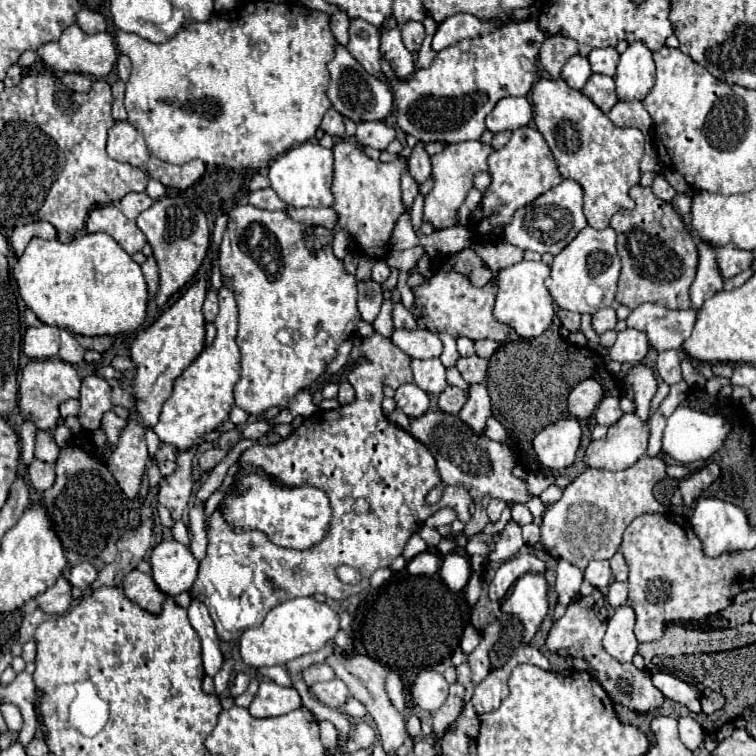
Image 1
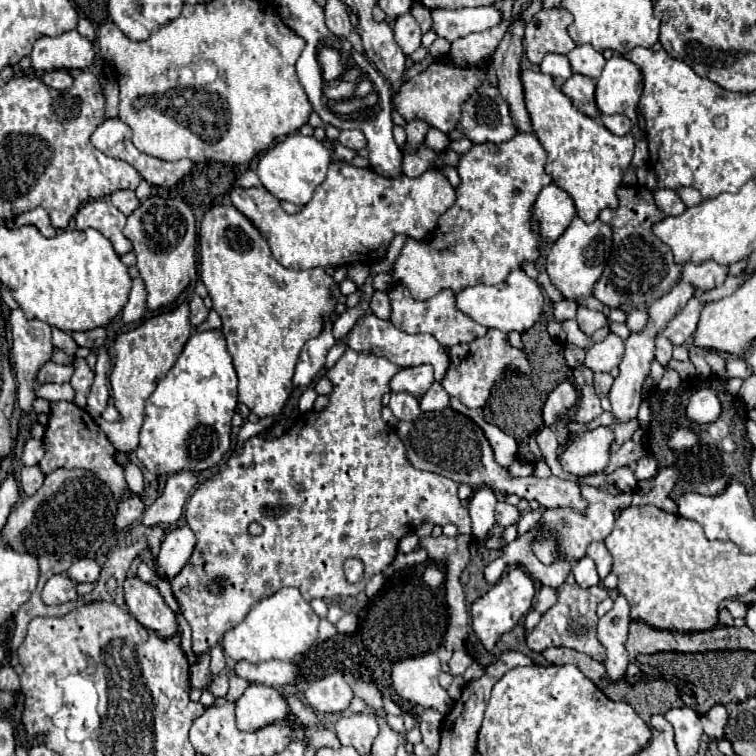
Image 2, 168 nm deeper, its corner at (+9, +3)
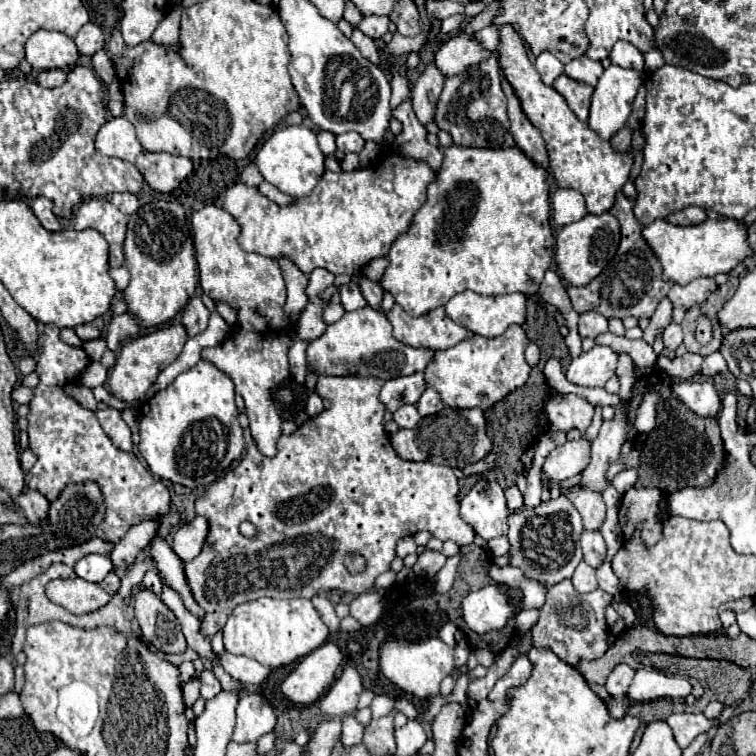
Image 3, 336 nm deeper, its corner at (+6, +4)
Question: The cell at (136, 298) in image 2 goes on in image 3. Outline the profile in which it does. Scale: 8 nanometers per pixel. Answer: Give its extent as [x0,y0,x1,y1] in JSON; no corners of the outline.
[105,311,139,351]

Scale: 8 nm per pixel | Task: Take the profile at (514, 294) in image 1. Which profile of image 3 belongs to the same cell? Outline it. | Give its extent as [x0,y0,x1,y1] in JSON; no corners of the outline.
[445,291,527,337]

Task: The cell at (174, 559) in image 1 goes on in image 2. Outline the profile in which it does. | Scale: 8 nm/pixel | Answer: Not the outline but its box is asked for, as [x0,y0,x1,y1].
[156,524,196,578]

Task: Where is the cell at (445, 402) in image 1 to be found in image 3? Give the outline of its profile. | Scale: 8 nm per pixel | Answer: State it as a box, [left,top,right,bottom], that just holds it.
[417,387,445,417]

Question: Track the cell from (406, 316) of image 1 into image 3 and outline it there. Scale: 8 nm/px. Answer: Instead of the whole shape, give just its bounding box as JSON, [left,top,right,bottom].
[361,277,383,309]

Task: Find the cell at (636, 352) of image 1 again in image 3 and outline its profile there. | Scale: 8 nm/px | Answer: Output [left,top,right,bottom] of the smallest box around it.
[565,345,617,387]

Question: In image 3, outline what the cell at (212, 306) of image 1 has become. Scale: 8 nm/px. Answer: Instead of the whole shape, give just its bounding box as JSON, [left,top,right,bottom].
[181,295,211,337]

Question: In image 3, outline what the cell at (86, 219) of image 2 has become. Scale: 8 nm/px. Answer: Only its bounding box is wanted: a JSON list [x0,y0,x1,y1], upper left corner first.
[75,197,127,267]

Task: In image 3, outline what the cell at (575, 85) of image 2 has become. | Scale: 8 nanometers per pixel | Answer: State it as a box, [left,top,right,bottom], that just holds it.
[553,75,593,121]

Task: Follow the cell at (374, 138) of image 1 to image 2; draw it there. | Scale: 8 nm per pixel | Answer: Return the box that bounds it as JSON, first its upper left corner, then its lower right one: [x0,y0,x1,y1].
[338,130,366,150]

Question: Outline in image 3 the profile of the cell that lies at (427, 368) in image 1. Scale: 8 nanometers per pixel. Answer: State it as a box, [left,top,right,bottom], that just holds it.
[381,373,427,413]

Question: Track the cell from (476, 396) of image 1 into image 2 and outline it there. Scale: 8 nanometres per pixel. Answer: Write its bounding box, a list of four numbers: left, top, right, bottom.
[440,330,530,408]

